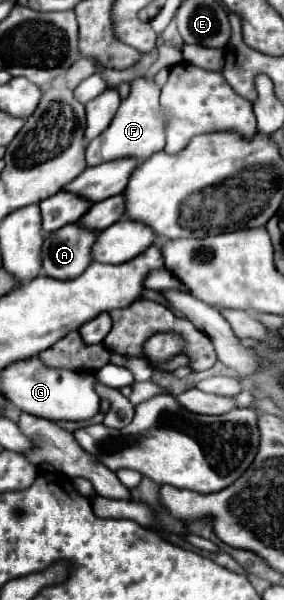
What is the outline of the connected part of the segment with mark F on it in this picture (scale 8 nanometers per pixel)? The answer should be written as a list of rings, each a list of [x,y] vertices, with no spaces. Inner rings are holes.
[[[136,77],[134,81],[130,81],[130,95],[120,103],[116,117],[112,119],[112,125],[86,147],[86,165],[96,167],[104,161],[114,161],[122,157],[136,157],[138,161],[146,161],[150,155],[162,151],[166,143],[164,139],[166,117],[158,97],[160,87],[156,85],[154,79]]]

